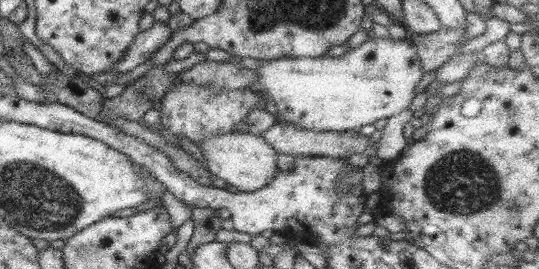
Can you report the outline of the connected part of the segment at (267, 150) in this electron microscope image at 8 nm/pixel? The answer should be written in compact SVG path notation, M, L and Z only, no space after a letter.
M229 132L203 136L196 145L201 149L206 170L215 178L232 185L238 192L252 192L261 189L274 179L277 172L276 160L278 154L273 147L266 143L263 136L256 136L245 132Z

